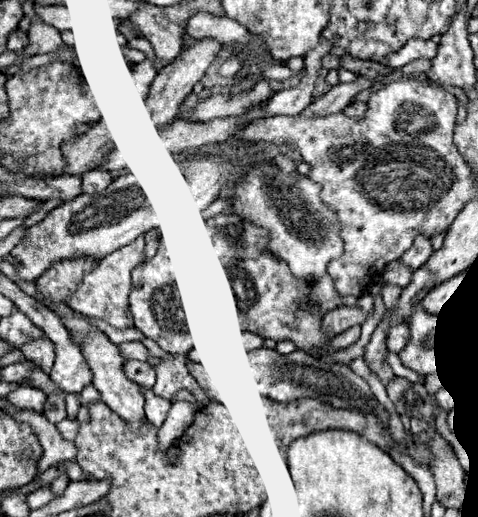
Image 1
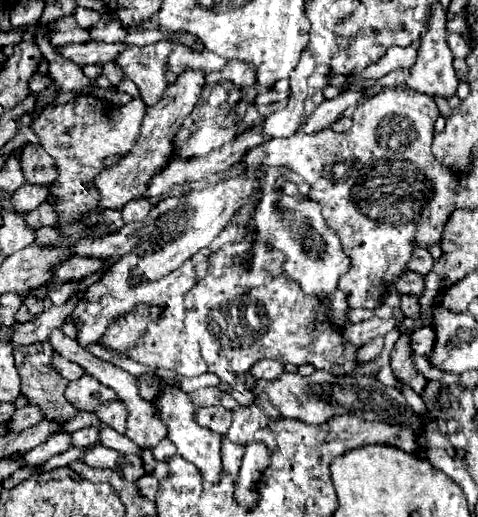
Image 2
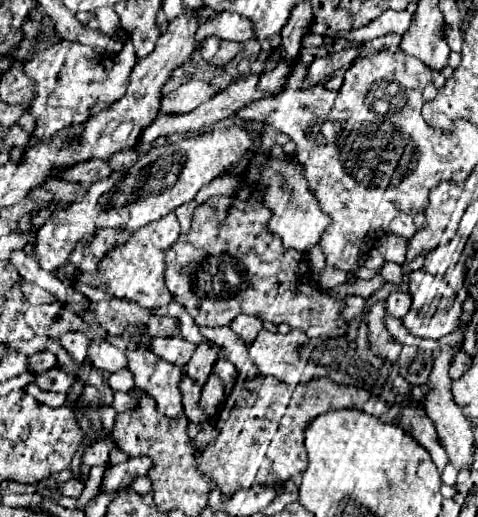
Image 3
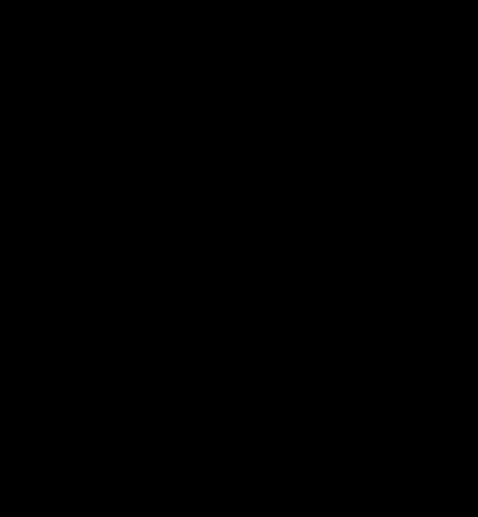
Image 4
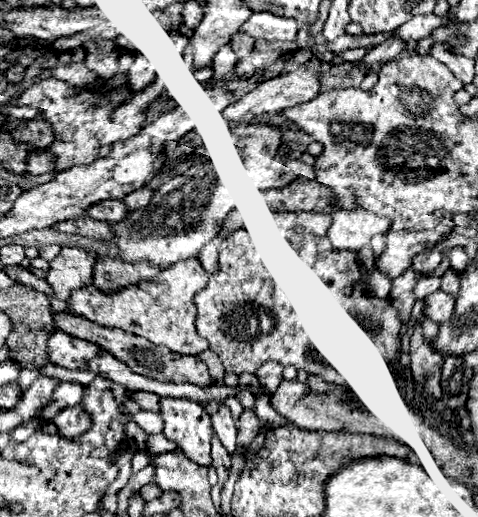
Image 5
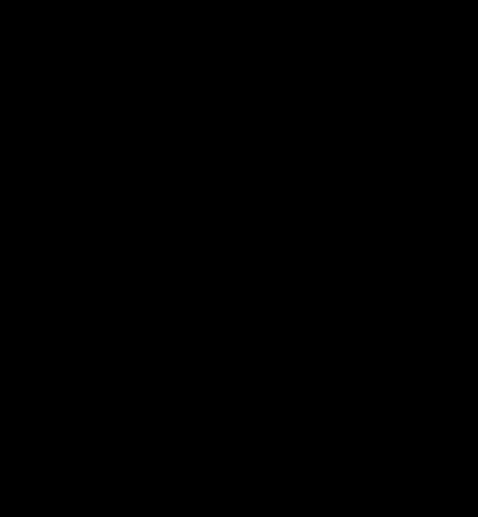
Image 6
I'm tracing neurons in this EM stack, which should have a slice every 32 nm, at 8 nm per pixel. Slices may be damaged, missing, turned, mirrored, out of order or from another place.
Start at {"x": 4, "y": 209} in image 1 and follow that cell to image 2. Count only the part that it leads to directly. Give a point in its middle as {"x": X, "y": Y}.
{"x": 76, "y": 267}

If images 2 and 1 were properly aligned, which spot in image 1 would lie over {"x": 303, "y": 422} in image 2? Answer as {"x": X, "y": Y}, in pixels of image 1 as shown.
{"x": 271, "y": 401}

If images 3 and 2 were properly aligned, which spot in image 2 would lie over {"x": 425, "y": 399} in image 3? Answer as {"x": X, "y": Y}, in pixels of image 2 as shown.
{"x": 452, "y": 433}

